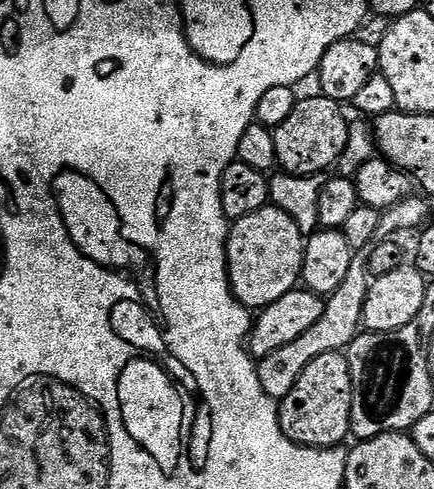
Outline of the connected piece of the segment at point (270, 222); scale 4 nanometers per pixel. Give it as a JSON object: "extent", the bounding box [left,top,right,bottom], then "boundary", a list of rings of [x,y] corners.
{"extent":[225,203,306,311],"boundary":[[[272,203],[251,215],[236,218],[232,222],[229,239],[225,242],[225,258],[229,261],[229,285],[239,303],[243,303],[250,311],[260,311],[275,303],[275,299],[283,299],[283,295],[298,288],[306,240],[306,234],[301,233],[299,227],[295,227],[295,219],[291,219],[287,211],[278,209]]]}

